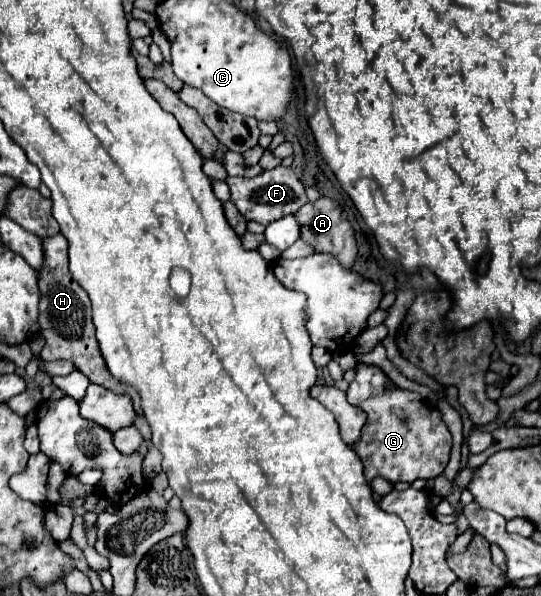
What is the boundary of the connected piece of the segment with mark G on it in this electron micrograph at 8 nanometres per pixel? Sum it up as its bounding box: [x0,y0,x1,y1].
[349,364,451,482]

